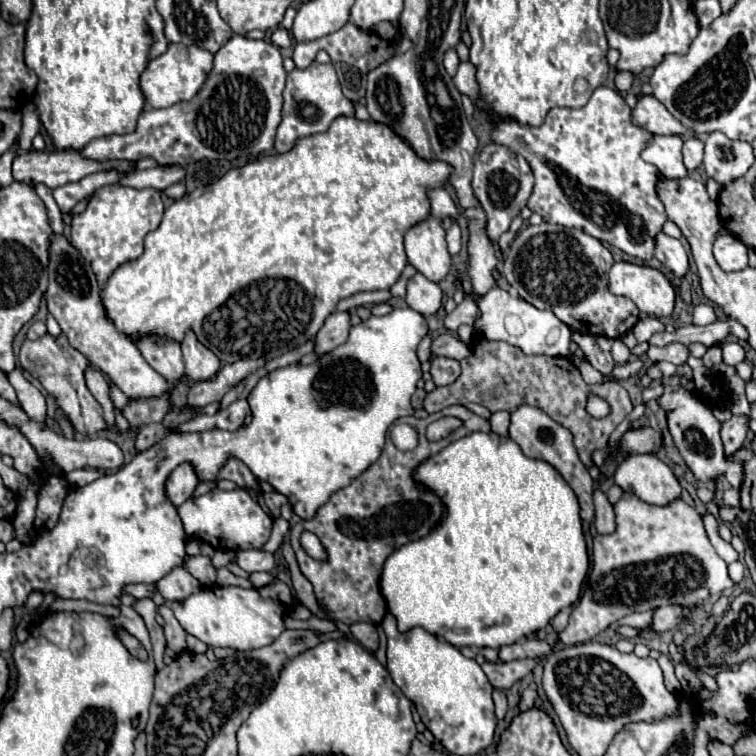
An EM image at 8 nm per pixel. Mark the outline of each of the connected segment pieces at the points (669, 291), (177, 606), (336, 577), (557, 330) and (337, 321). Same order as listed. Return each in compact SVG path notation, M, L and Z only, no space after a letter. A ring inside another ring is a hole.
M615 262L609 272L609 290L617 296L631 298L643 314L671 316L675 294L669 280L655 268Z
M275 580L273 586L249 588L249 590L229 586L219 588L219 592L215 592L211 588L205 588L197 594L191 594L183 602L171 602L171 610L187 634L193 634L211 648L221 646L233 650L253 650L271 644L285 630L283 602L289 602L289 606L293 604L291 590L283 582Z
M447 406L441 412L429 414L429 418L405 416L399 422L407 422L417 428L419 446L415 450L401 452L393 446L391 438L387 436L385 444L389 446L389 460L387 460L387 446L385 446L385 452L349 486L333 492L329 502L325 502L311 520L299 520L291 528L291 546L295 550L297 564L303 576L313 584L317 602L325 608L331 620L339 620L345 624L355 624L357 620L371 622L371 624L383 622L383 616L387 614L387 604L379 592L379 574L385 558L401 544L419 540L421 536L429 534L445 516L443 502L425 486L415 484L413 470L423 460L437 454L457 438L463 438L477 430L491 432L489 420L475 416L463 406ZM443 416L459 418L461 426L453 430L447 438L439 442L429 442L425 436L425 428ZM305 530L313 532L321 540L327 552L327 560L319 562L307 556L307 552L301 548L299 536ZM373 596L375 596L375 608L373 608Z
M493 288L479 302L481 316L475 322L475 330L485 340L505 340L525 354L547 354L547 356L569 356L571 328L563 324L551 310L537 310L521 298L509 296L501 288Z
M333 312L331 316L327 316L325 324L321 326L321 330L315 336L315 354L323 356L335 350L337 346L341 346L347 340L349 328L351 324L349 324L347 312Z

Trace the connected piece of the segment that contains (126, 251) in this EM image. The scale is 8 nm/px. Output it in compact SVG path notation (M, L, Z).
M109 184L95 192L85 212L73 214L71 242L91 262L97 280L103 286L103 282L119 264L135 260L143 254L143 240L149 232L157 230L157 226L161 224L161 216L163 216L163 202L159 190L155 188L135 190Z

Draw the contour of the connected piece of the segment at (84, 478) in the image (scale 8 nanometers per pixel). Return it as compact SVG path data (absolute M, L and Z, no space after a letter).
M93 468L93 470L73 470L73 472L69 472L65 478L67 478L67 482L71 484L71 488L75 488L75 484L77 484L77 486L83 486L83 484L89 484L89 482L101 478L101 476L105 476L105 474Z

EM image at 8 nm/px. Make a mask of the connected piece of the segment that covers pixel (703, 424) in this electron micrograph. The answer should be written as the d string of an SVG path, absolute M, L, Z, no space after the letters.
M663 386L663 394L657 398L661 410L667 416L667 424L669 424L669 432L673 436L673 442L677 444L683 460L687 462L687 466L691 468L691 472L699 478L699 480L713 480L717 474L723 474L729 484L733 488L741 488L743 482L743 468L741 464L735 464L733 460L725 460L723 456L723 442L719 436L721 424L717 422L717 418L711 414L711 408L699 400L695 396L695 392L683 388L683 386Z

